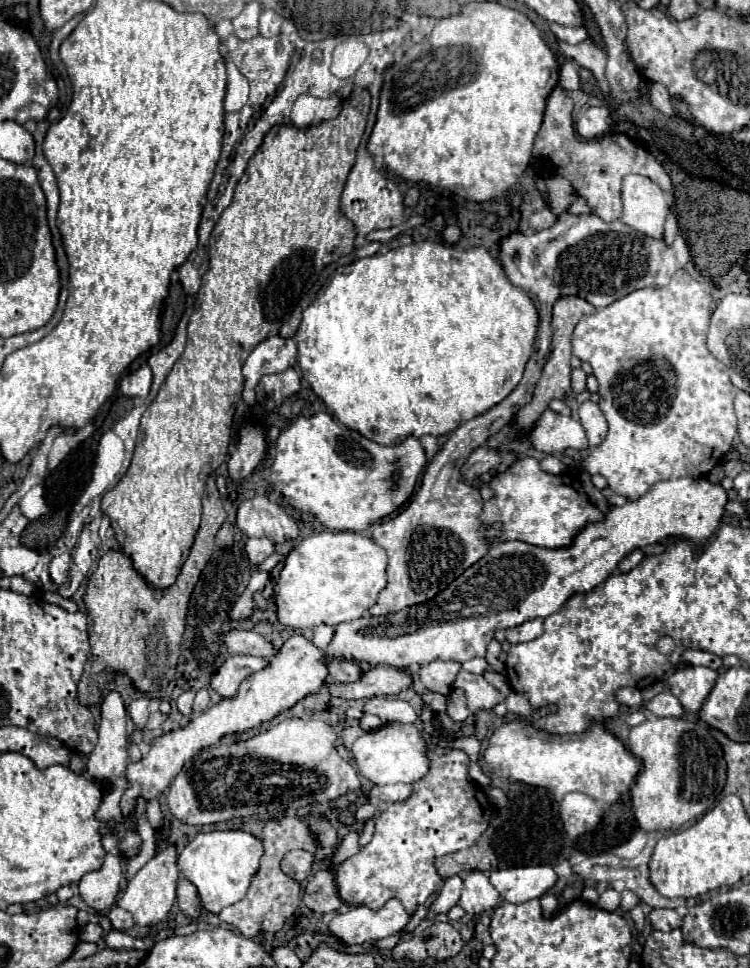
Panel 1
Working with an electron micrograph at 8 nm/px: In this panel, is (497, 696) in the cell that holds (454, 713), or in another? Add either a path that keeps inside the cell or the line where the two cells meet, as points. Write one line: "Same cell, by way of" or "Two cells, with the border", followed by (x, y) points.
Two cells, with the border (454, 688), (461, 688), (465, 692), (467, 707), (469, 708), (470, 714), (472, 716)

